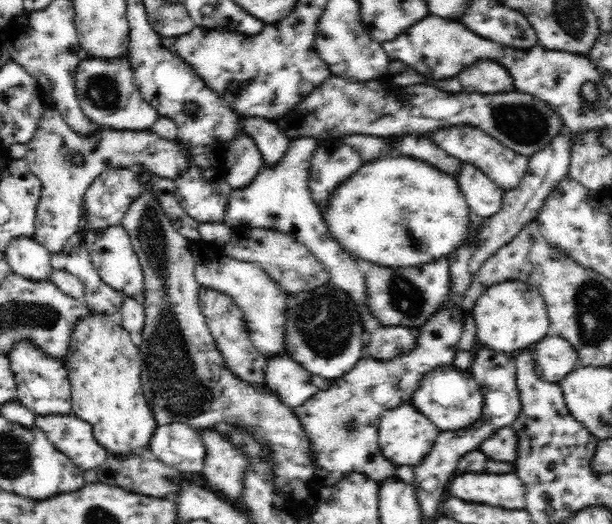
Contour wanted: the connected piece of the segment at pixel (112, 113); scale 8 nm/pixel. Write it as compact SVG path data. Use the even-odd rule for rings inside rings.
M82 53L82 60L77 66L74 81L80 109L83 111L84 116L96 124L101 125L103 128L109 127L117 129L118 131L147 131L160 117L157 110L155 110L155 108L153 108L148 102L143 100L140 89L138 88L137 83L134 82L134 72L130 65L128 54L127 56L113 58L113 60L106 60L106 58L92 58L91 56L84 55L84 53Z

